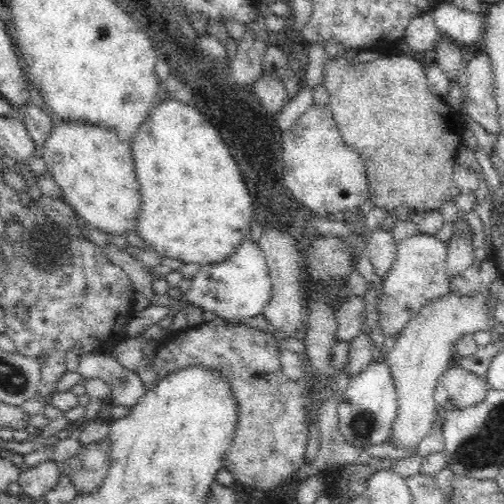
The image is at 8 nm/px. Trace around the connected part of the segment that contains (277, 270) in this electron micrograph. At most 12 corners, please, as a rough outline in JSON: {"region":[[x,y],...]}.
{"region":[[272,224],[258,240],[270,268],[264,318],[280,335],[304,326],[296,239]]}

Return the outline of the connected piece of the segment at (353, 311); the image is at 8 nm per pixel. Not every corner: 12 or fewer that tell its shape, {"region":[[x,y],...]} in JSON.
{"region":[[353,294],[338,308],[338,341],[361,336],[363,297]]}

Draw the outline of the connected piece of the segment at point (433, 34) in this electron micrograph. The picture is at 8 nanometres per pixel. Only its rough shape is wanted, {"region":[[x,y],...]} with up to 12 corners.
{"region":[[429,13],[406,26],[409,54],[435,50],[439,32]]}

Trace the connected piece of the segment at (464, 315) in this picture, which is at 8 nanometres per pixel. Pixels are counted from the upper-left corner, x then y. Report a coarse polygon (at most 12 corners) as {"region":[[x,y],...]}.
{"region":[[453,291],[416,316],[385,357],[397,393],[388,442],[418,455],[435,390],[466,334],[496,322]]}

